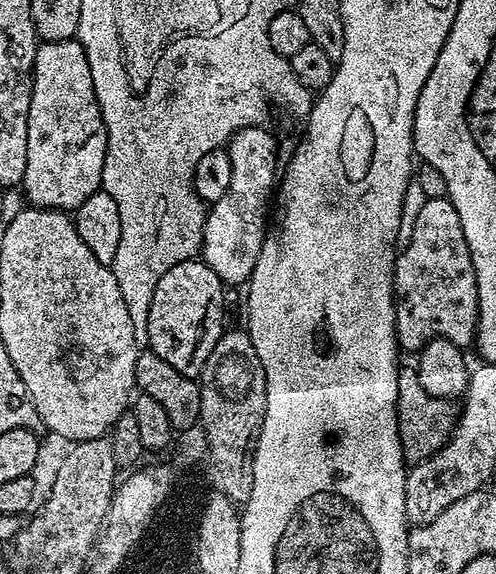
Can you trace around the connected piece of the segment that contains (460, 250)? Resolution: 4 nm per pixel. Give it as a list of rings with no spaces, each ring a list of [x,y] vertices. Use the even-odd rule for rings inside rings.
[[[423,199],[410,220],[409,234],[405,240],[407,248],[395,256],[395,338],[404,352],[418,353],[431,339],[448,339],[460,349],[470,348],[479,327],[479,302],[475,270],[465,241],[465,229],[461,229],[461,217],[453,209],[451,200]]]

